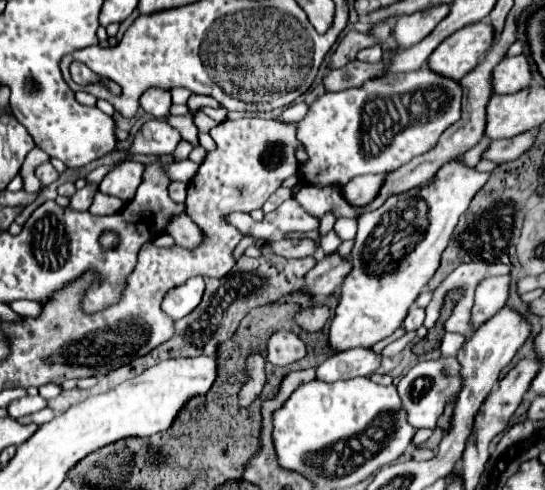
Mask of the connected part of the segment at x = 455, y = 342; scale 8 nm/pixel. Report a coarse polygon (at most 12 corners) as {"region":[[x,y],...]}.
{"region":[[447,332],[441,342],[443,356],[457,356],[465,336]]}

